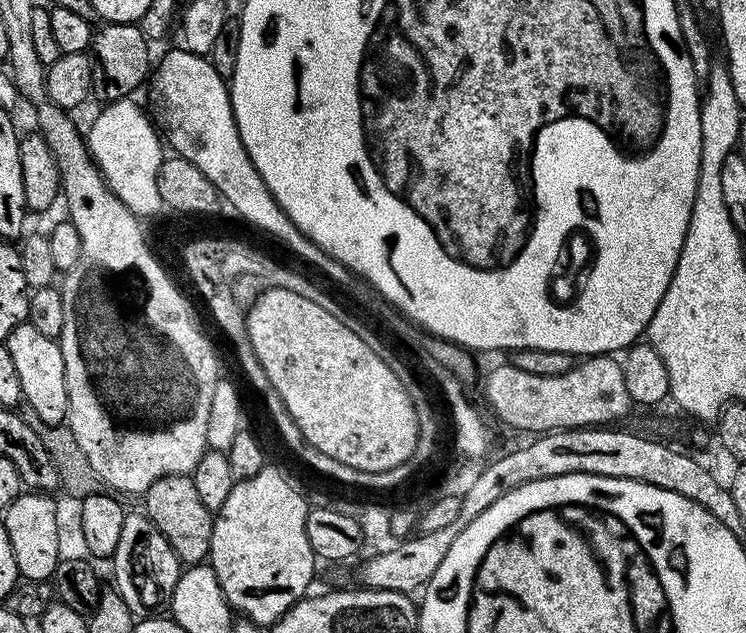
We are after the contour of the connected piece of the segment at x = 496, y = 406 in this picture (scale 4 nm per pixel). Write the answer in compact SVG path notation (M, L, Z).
M610 354L587 357L566 374L555 377L525 374L504 362L485 378L484 400L502 423L520 432L532 432L528 434L604 426L619 421L619 416L634 408L624 383L622 362Z

